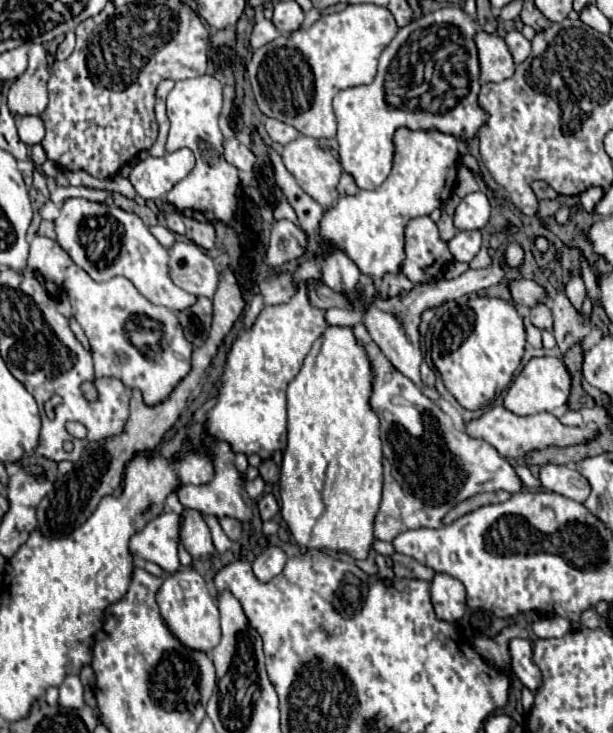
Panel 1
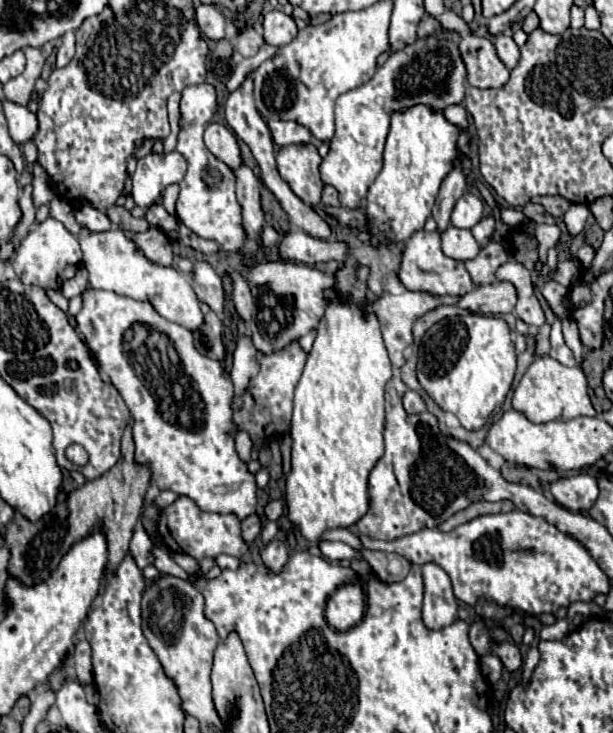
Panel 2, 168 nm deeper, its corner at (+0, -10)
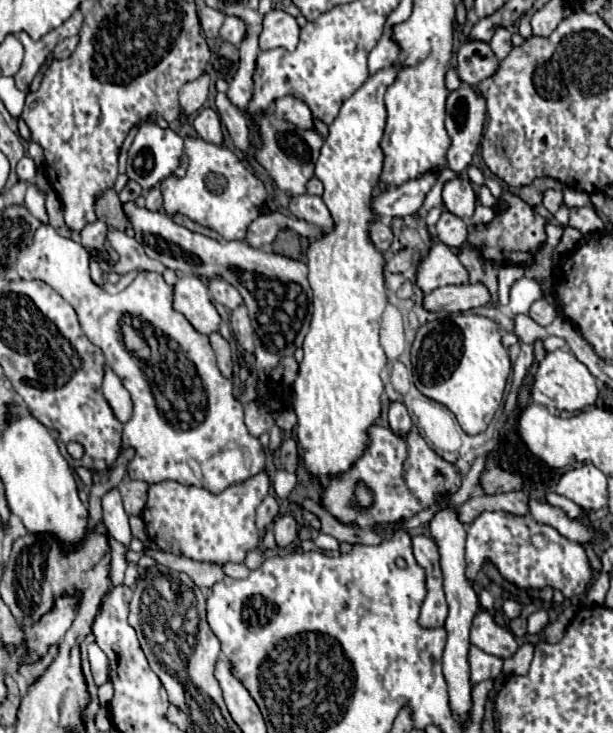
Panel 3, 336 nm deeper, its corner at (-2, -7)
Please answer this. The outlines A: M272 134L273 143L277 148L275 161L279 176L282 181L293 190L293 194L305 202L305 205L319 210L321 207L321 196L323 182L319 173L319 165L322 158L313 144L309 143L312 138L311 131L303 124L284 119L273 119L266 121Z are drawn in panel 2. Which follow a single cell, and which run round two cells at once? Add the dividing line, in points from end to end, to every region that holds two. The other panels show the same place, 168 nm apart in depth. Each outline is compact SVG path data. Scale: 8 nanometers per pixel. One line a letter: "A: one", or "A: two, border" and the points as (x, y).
A: two, border (308, 143), (291, 143), (277, 148)

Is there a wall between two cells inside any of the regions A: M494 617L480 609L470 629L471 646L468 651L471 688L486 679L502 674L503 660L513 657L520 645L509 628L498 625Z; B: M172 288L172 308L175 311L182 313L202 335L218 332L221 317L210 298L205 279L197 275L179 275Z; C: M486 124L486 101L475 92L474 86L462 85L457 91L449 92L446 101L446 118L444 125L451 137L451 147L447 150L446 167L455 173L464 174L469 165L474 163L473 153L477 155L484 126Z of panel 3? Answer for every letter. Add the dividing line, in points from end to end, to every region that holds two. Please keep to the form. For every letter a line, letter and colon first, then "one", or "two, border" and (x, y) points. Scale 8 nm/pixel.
A: two, border (471, 644), (475, 644), (486, 652), (503, 659)
B: one
C: one

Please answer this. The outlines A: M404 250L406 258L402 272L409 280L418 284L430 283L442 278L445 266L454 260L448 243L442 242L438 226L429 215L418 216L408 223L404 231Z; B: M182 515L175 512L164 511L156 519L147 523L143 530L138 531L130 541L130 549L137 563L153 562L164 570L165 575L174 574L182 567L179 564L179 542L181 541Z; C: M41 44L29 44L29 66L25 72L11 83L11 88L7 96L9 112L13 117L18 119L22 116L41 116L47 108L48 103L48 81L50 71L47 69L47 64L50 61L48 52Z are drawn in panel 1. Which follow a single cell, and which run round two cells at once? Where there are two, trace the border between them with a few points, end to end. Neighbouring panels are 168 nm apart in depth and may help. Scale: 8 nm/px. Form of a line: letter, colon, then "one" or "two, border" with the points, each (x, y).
A: one
B: one
C: one

